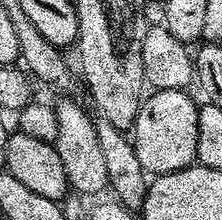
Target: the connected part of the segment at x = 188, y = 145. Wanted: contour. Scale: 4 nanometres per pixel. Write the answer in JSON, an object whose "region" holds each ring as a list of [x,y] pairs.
{"region":[[[154,90],[143,99],[132,129],[132,143],[143,172],[175,172],[189,168],[197,161],[199,105],[194,104],[190,94],[186,90]]]}

